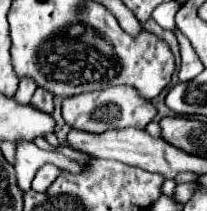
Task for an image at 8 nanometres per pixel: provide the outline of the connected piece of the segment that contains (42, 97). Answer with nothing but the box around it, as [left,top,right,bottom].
[32,87,54,113]

